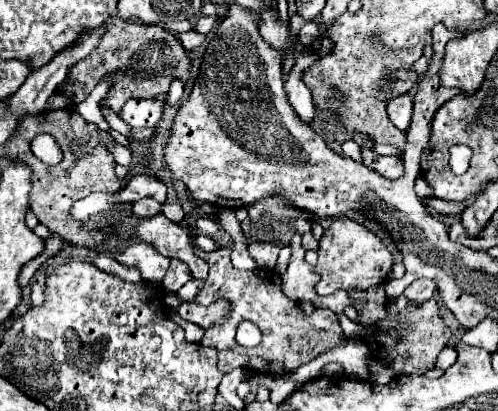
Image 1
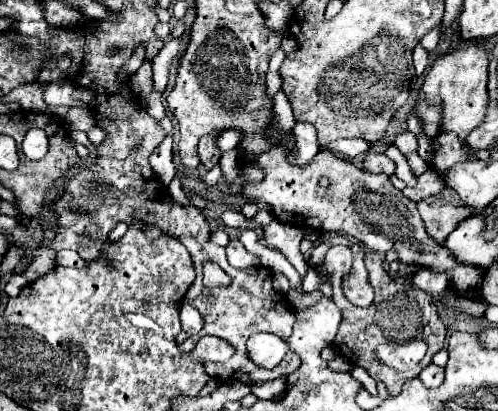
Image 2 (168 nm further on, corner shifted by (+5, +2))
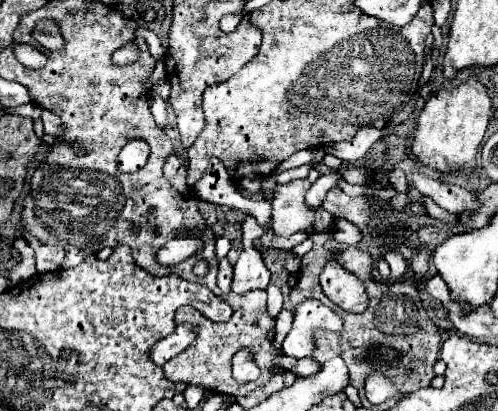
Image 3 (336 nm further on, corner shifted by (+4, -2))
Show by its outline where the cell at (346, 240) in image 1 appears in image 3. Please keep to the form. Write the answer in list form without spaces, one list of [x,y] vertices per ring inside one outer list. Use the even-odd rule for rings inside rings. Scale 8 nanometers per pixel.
[[[332,258],[326,262],[320,274],[320,284],[326,296],[342,310],[362,314],[370,304],[364,282],[354,272],[346,270],[340,262]]]

